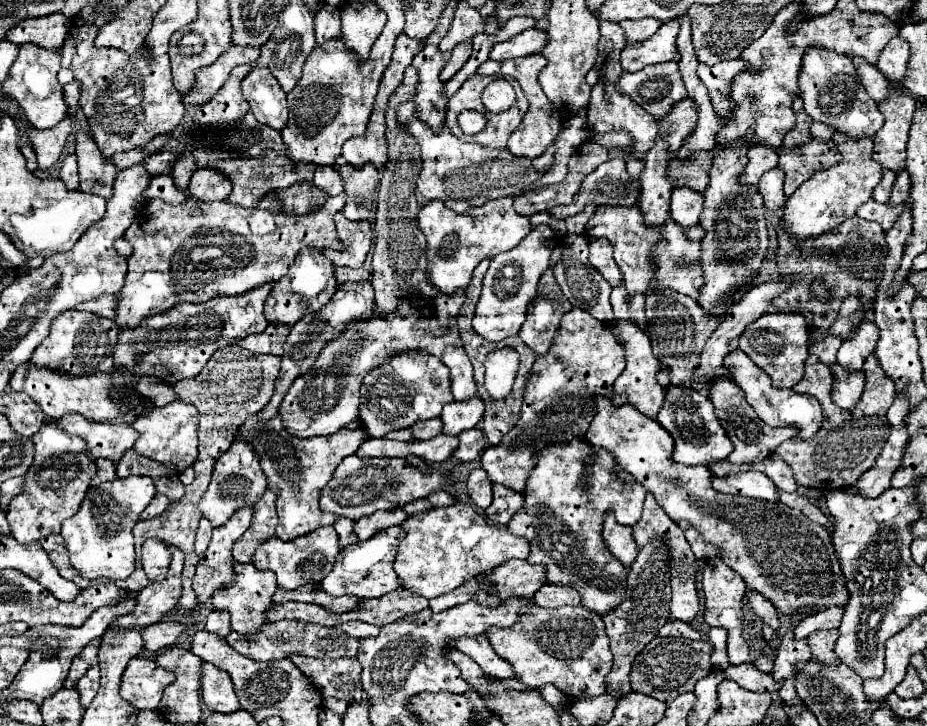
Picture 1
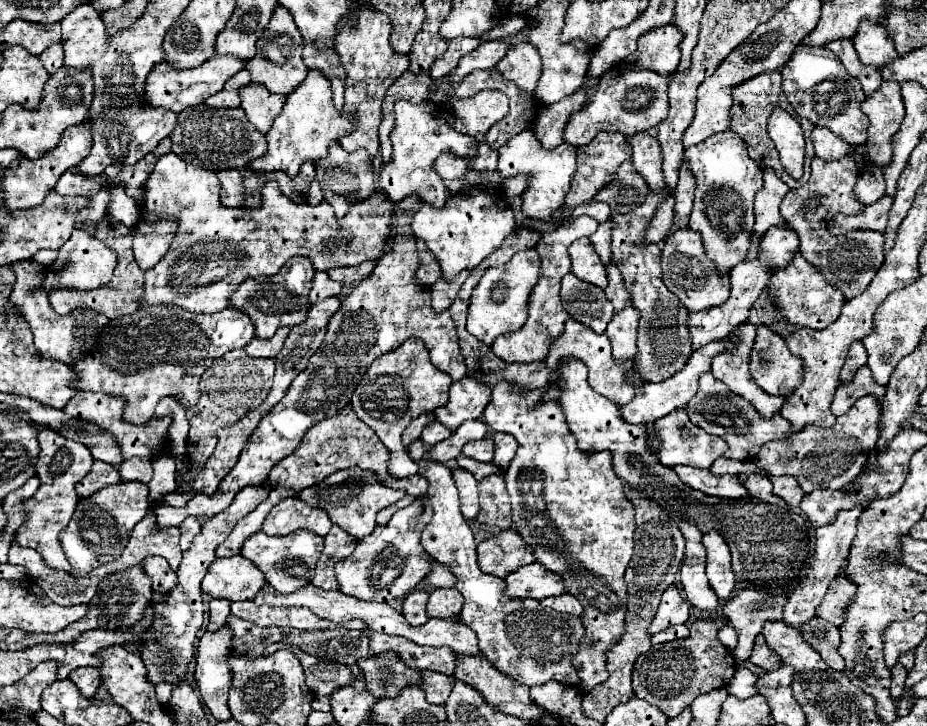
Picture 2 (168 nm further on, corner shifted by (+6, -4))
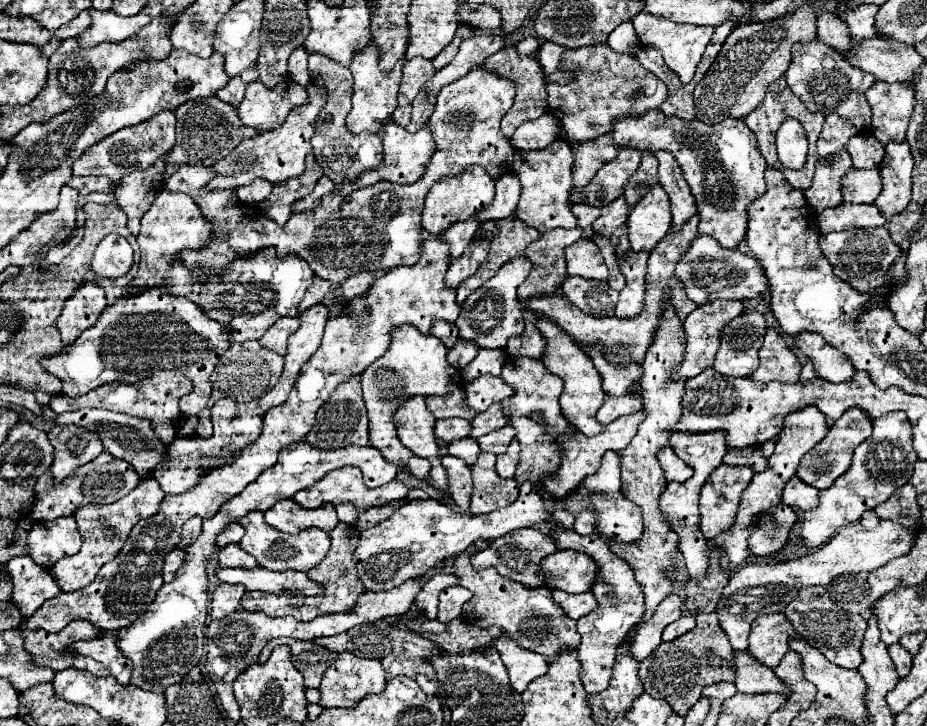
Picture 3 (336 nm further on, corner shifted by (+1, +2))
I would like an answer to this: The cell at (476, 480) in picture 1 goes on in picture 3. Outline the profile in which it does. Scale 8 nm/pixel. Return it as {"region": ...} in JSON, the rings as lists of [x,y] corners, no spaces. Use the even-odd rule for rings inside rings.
{"region":[[[443,455],[441,463],[443,463],[443,469],[447,471],[449,497],[455,501],[455,505],[461,507],[461,511],[467,511],[471,503],[471,493],[473,493],[471,469],[463,463],[463,459],[457,459],[451,455]]]}

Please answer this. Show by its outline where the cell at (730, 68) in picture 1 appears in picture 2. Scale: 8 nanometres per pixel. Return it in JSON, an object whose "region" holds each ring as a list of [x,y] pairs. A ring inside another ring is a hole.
{"region":[[[778,71],[760,73],[758,77],[752,77],[750,81],[744,81],[742,85],[736,85],[736,87],[732,89],[732,99],[734,99],[734,105],[730,107],[730,131],[736,131],[736,133],[742,137],[742,141],[748,145],[750,157],[760,165],[760,169],[766,169],[766,167],[774,169],[774,171],[778,173],[778,177],[780,177],[790,189],[802,187],[802,185],[808,181],[808,177],[810,177],[810,159],[814,157],[814,147],[812,147],[812,141],[810,141],[810,133],[812,133],[812,129],[814,129],[814,123],[810,123],[808,119],[802,119],[800,115],[796,115],[796,121],[798,121],[800,127],[804,129],[804,139],[806,139],[806,163],[804,163],[804,175],[802,175],[800,179],[792,179],[792,177],[782,169],[778,151],[776,151],[772,139],[770,139],[768,133],[766,133],[766,121],[768,121],[768,117],[770,117],[770,113],[772,113],[774,107],[780,107],[780,109],[784,109],[784,111],[788,111],[788,113],[796,113],[796,111],[792,109],[792,105],[788,103],[784,91],[782,91],[782,77],[780,77],[780,73],[778,73]]]}

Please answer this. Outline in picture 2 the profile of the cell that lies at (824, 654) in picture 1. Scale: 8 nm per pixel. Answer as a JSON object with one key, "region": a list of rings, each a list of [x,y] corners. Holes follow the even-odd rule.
{"region":[[[812,617],[806,625],[802,625],[802,637],[804,641],[820,653],[820,657],[836,671],[844,671],[844,659],[838,655],[840,645],[840,631],[838,627],[830,625],[828,621],[822,621],[818,617]]]}

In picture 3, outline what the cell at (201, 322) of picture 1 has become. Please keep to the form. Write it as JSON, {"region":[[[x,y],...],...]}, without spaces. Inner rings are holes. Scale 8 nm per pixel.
{"region":[[[155,287],[139,297],[119,299],[107,305],[91,329],[83,331],[75,343],[65,345],[61,353],[45,357],[41,367],[61,379],[61,393],[67,397],[85,395],[111,381],[135,383],[151,377],[155,371],[175,369],[193,381],[193,391],[181,399],[181,413],[193,417],[205,409],[211,399],[209,379],[229,345],[231,331],[205,317],[205,313],[185,297],[167,295]]]}

